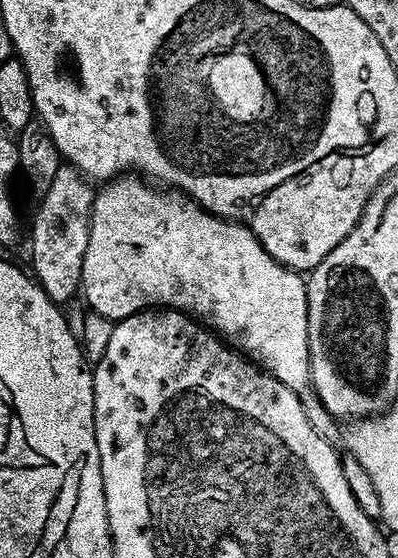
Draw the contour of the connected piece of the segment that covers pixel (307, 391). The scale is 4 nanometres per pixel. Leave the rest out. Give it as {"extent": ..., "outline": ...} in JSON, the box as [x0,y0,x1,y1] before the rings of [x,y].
{"extent":[80,176,344,443],"outline":[[[138,176],[111,178],[103,186],[106,187],[94,196],[88,252],[84,252],[82,265],[80,294],[85,305],[112,324],[151,308],[169,308],[190,315],[254,365],[280,380],[284,388],[292,388],[304,408],[304,416],[308,416],[308,424],[324,440],[341,443],[344,430],[338,427],[341,426],[339,419],[324,408],[310,385],[306,278],[276,261],[248,227],[211,214],[177,188],[159,188]]]}

